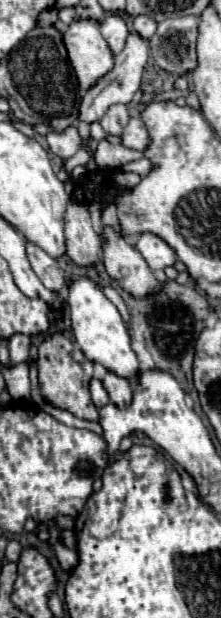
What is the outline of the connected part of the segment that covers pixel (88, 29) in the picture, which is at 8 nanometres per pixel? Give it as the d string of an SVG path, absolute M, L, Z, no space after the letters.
M74 18L62 32L62 38L80 88L90 88L114 66L114 56L108 50L108 44L104 42L98 26L90 20Z

